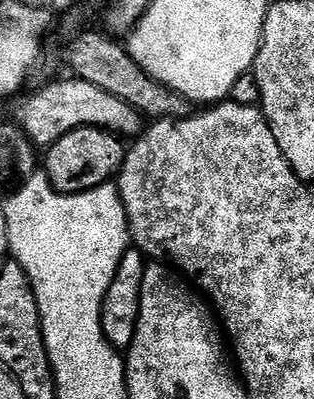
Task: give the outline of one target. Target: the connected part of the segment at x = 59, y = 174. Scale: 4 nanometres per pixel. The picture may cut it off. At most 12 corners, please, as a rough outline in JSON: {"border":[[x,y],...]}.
{"border":[[102,127],[66,133],[43,156],[61,195],[115,180],[126,143]]}

